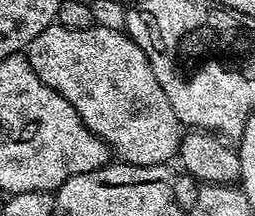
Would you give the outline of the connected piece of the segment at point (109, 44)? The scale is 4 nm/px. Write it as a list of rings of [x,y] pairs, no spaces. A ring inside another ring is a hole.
[[[52,24],[49,28],[45,28],[45,32],[41,32],[41,36],[37,36],[29,43],[25,53],[27,62],[33,68],[33,72],[37,72],[39,79],[49,88],[53,88],[53,92],[57,92],[65,100],[69,100],[69,104],[73,104],[77,116],[91,130],[91,133],[96,134],[107,145],[108,149],[118,155],[122,161],[128,162],[130,166],[161,166],[170,163],[170,158],[174,159],[178,155],[181,123],[173,112],[173,104],[169,104],[169,96],[165,96],[165,88],[161,88],[161,84],[157,84],[157,76],[153,76],[149,56],[145,56],[145,52],[141,52],[138,44],[123,30],[110,31],[109,28],[96,25],[91,26],[88,30],[70,30],[64,26]]]

